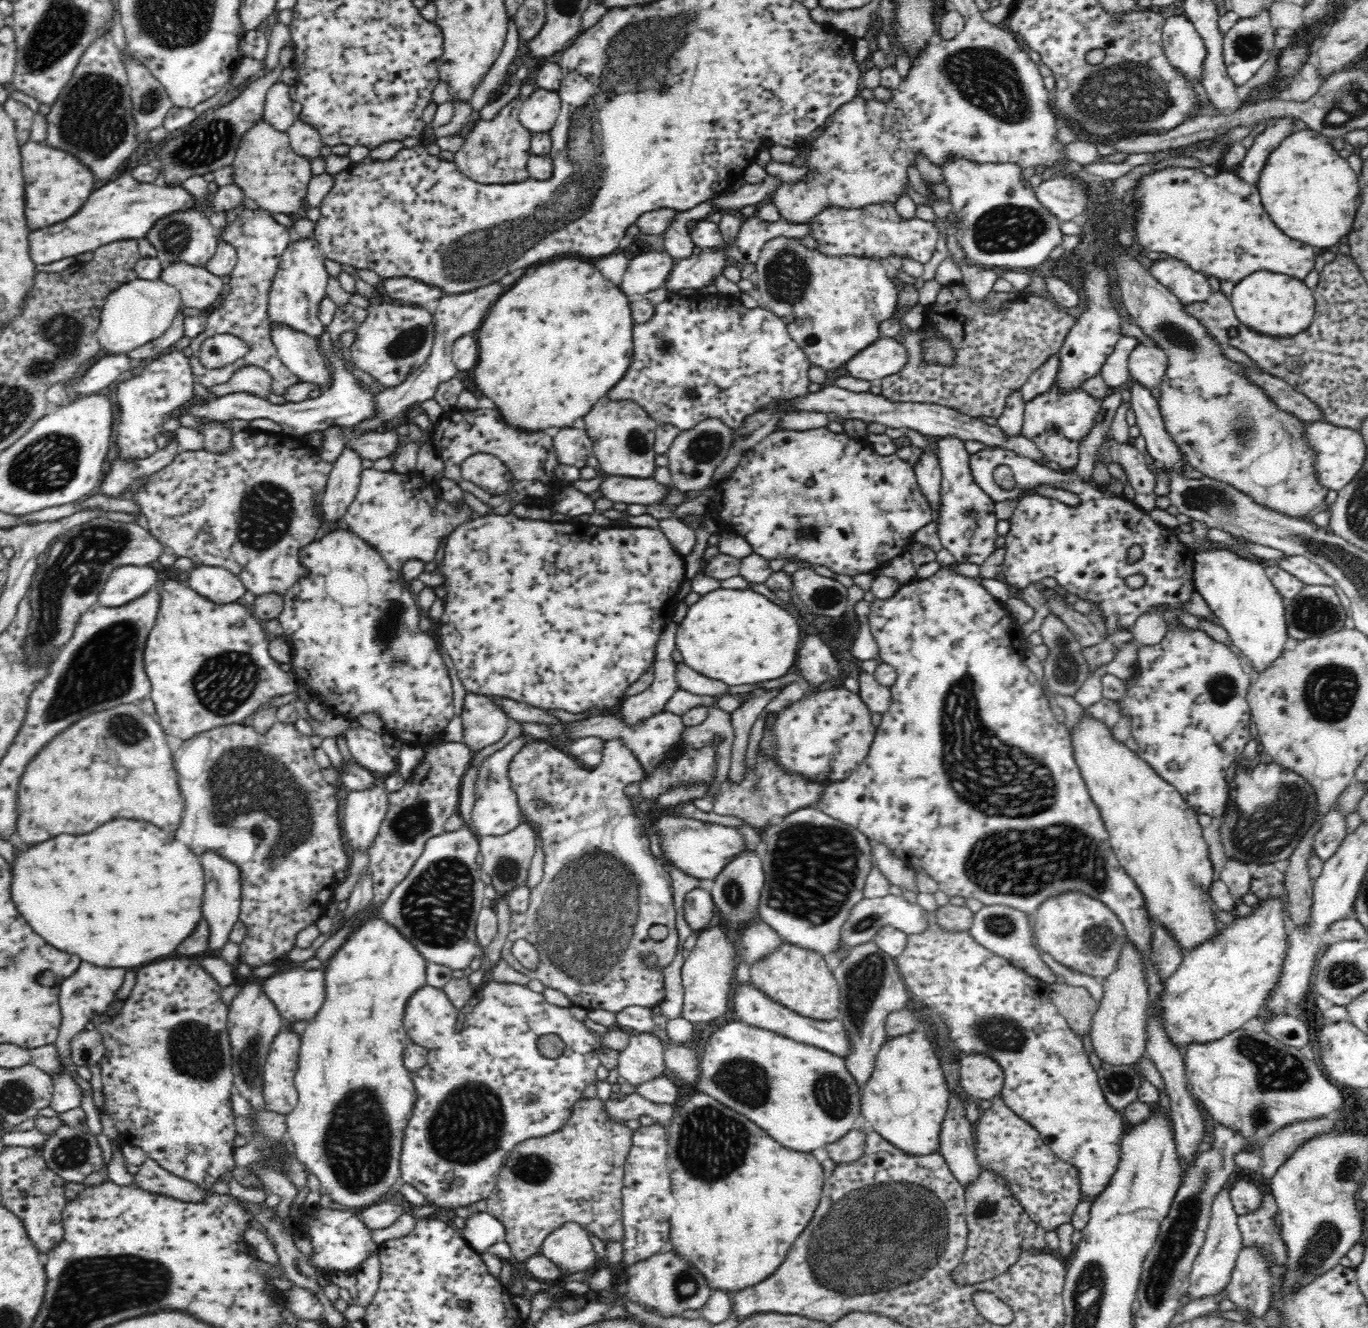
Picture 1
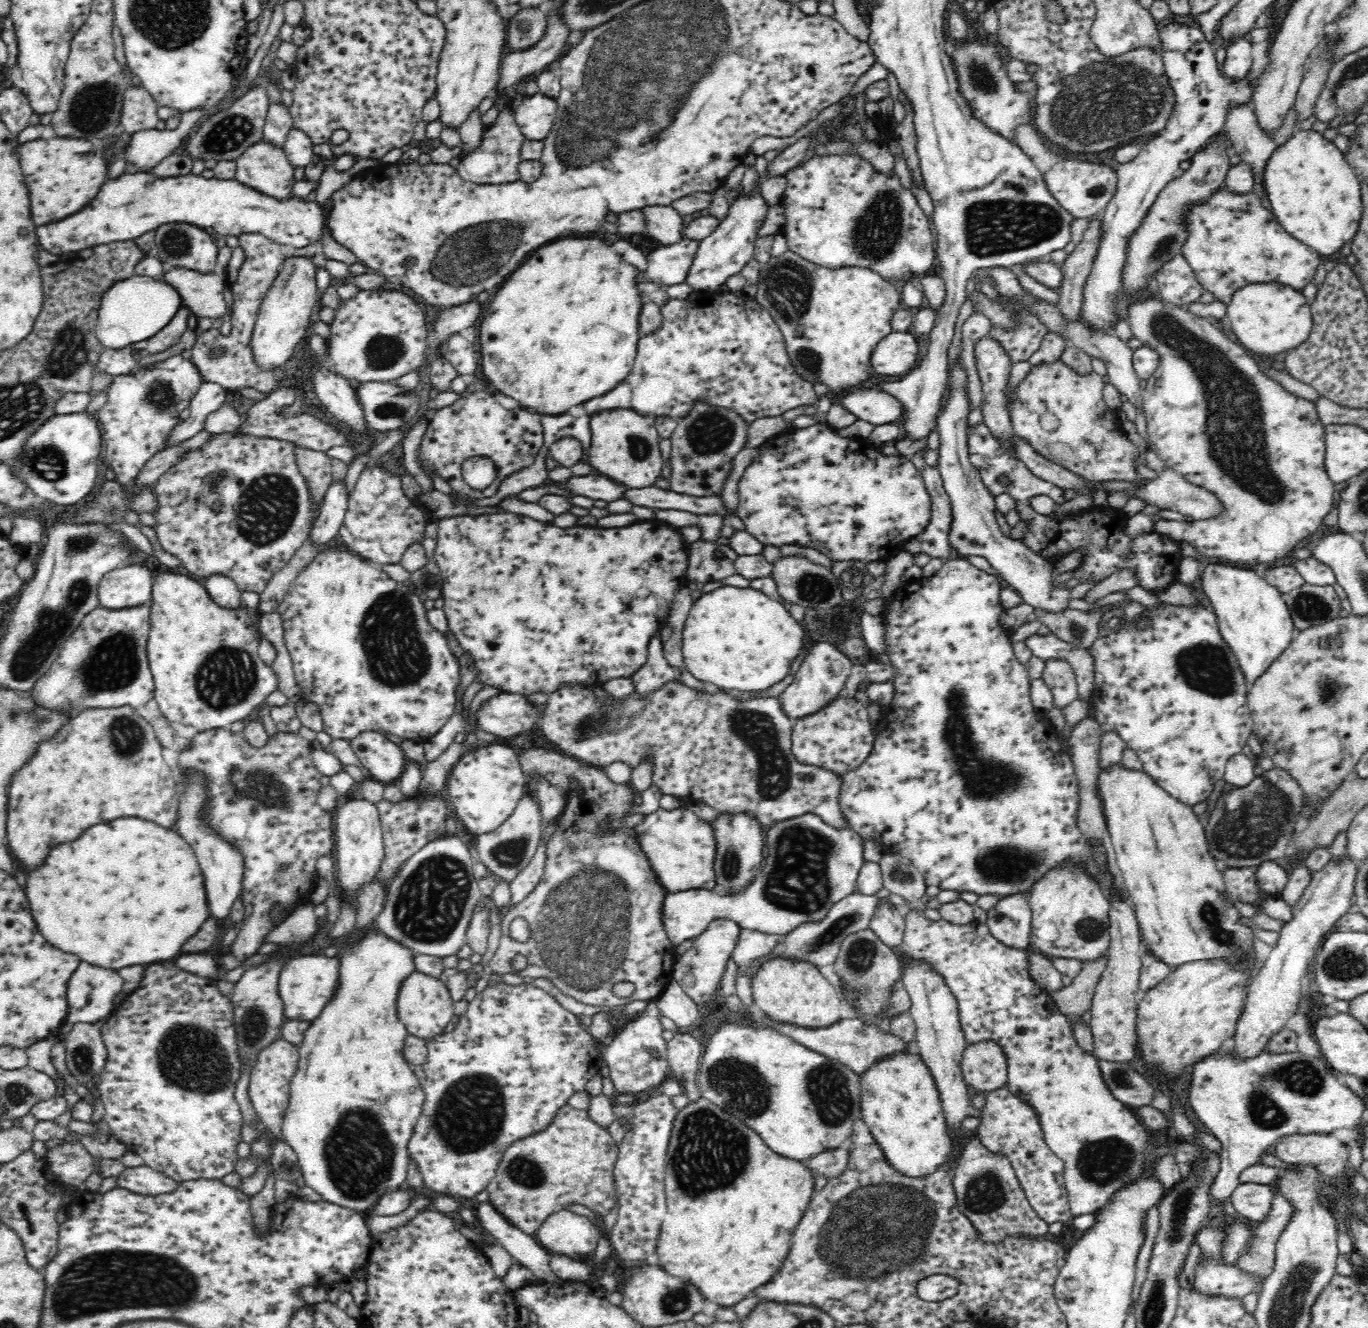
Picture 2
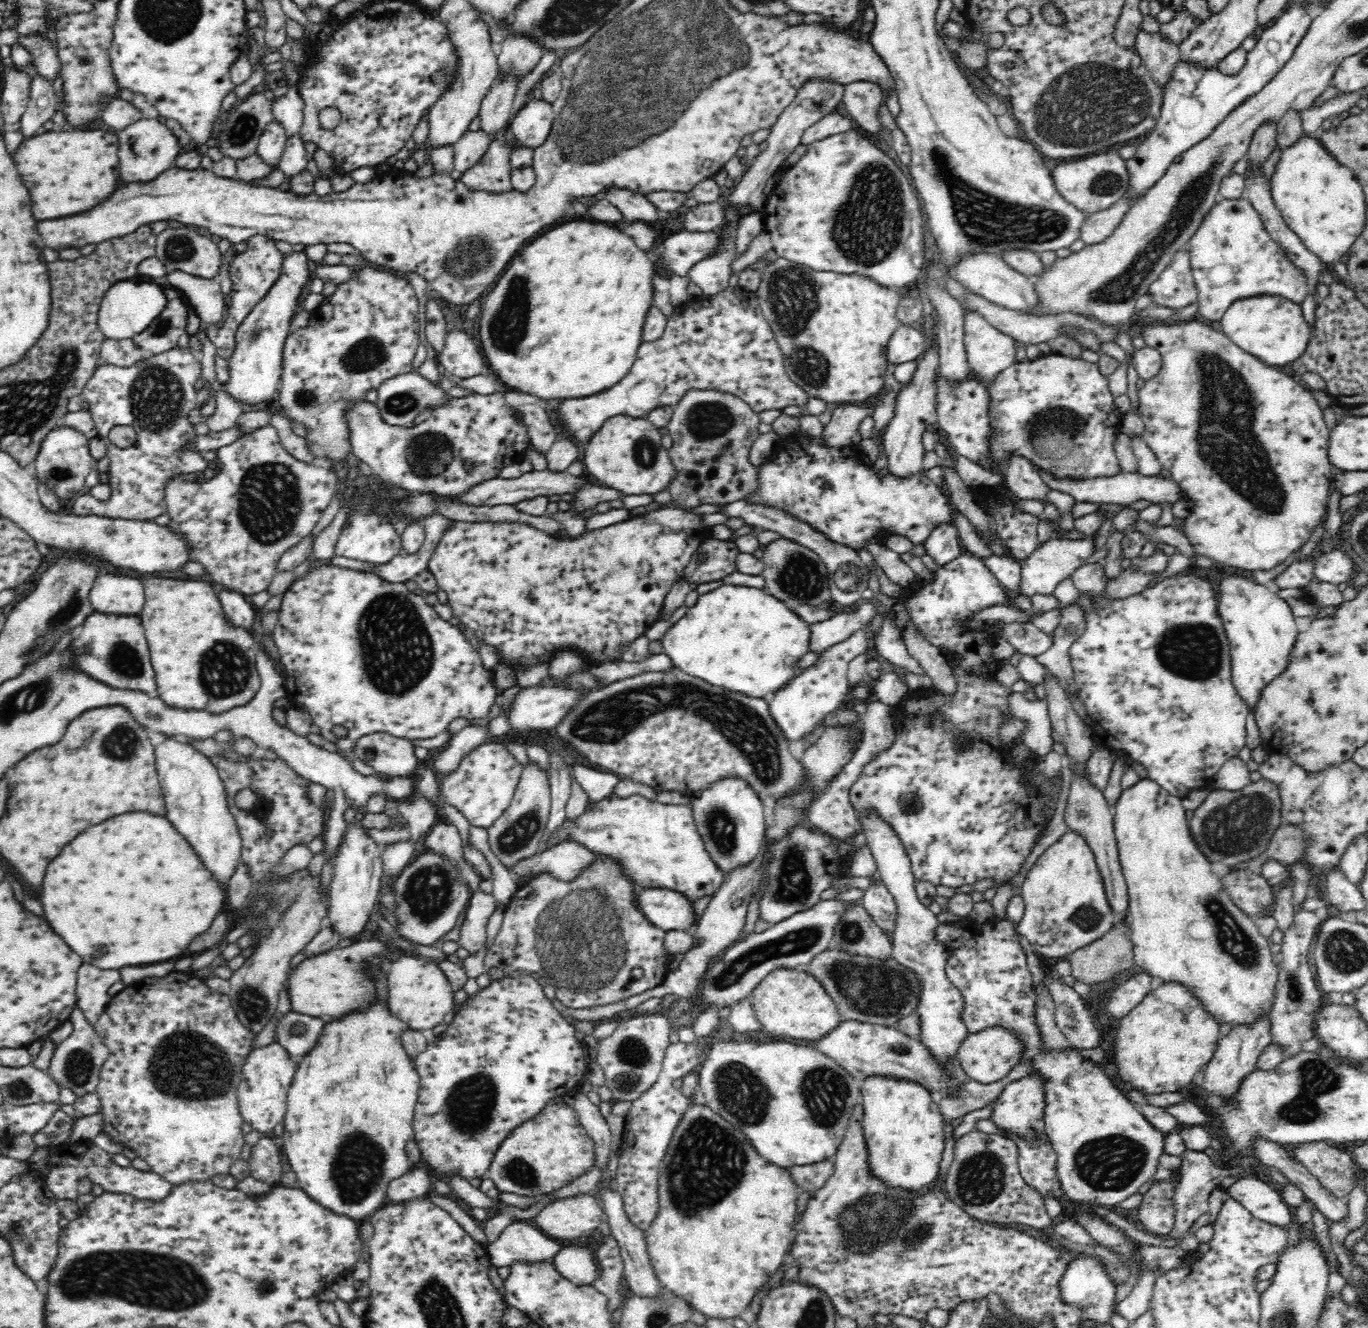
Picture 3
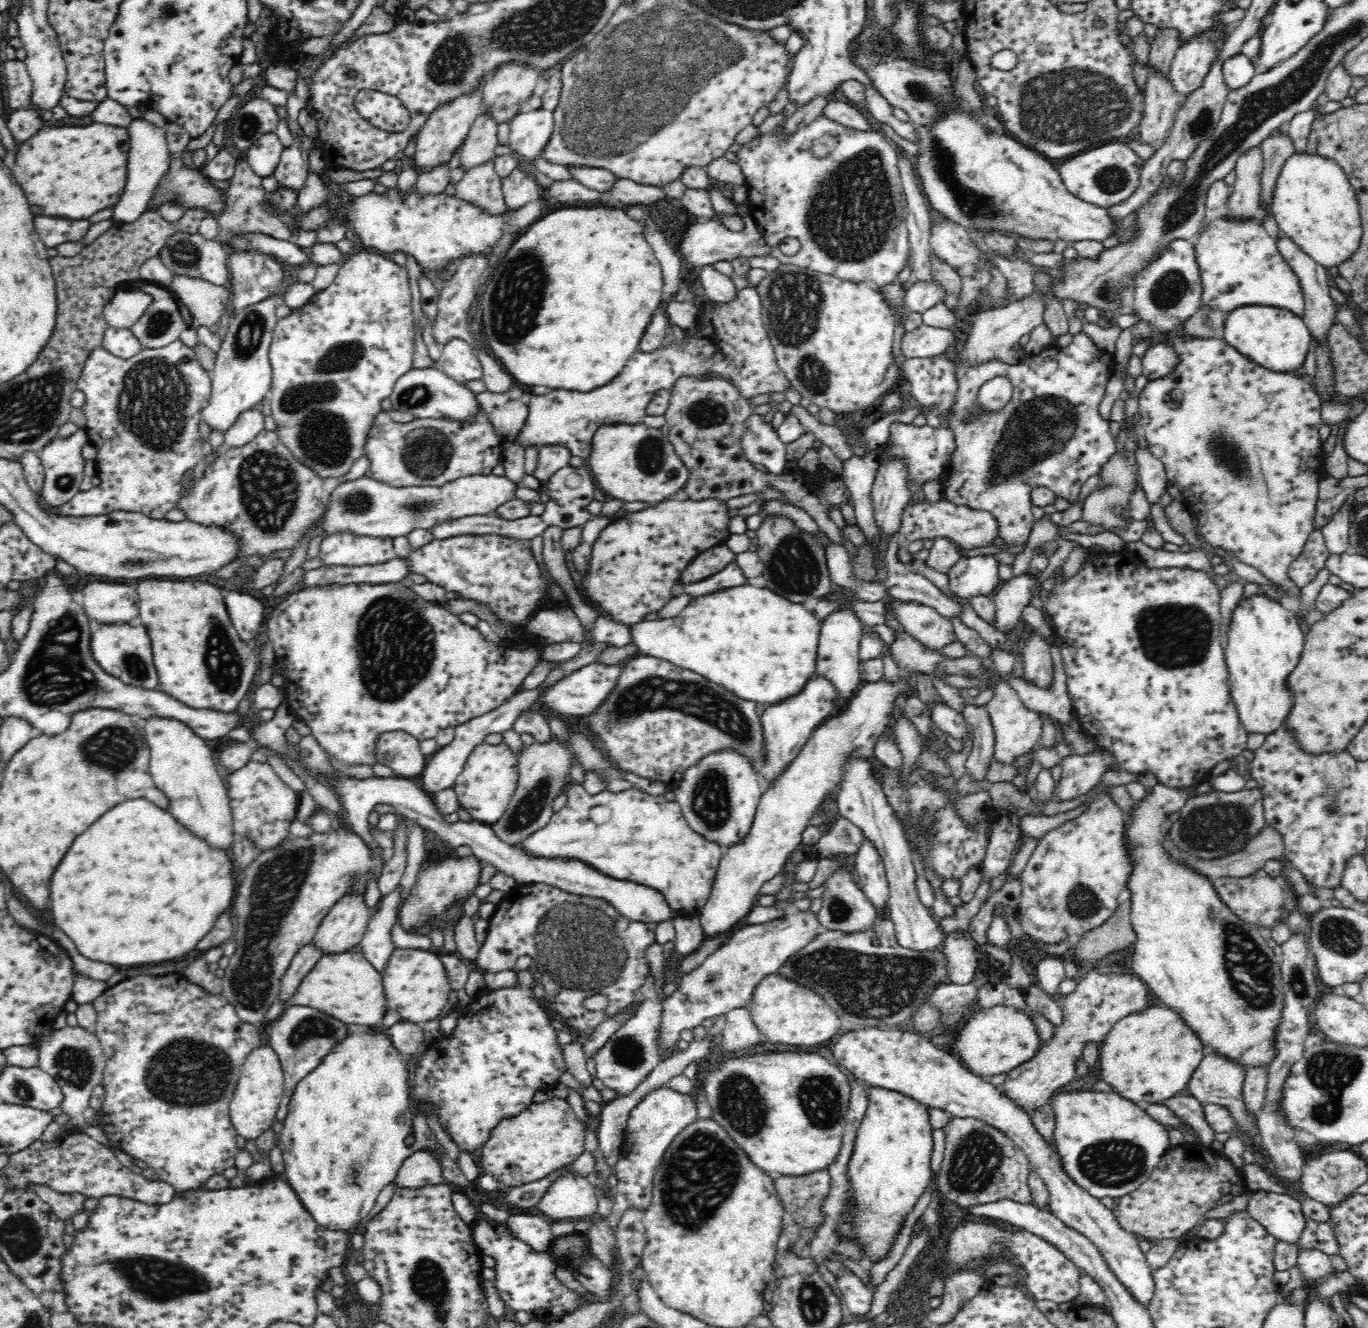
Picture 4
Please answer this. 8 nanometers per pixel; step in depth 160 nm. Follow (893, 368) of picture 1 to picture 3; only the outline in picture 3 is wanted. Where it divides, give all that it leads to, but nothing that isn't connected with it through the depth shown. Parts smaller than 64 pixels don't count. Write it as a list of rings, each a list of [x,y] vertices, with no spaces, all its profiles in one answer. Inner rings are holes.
[[[901,324],[888,342],[889,363],[898,366],[902,363],[920,360],[928,349],[929,338],[931,335],[928,330],[920,332],[910,327],[909,324]]]

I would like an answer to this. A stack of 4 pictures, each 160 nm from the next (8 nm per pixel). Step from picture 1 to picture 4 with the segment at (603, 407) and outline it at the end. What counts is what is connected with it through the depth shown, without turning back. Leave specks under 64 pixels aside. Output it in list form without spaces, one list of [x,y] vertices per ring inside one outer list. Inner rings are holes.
[[[644,423],[610,424],[595,432],[588,458],[596,487],[610,499],[622,502],[648,502],[651,506],[666,501],[686,486],[690,469],[676,453],[674,445],[658,428]]]

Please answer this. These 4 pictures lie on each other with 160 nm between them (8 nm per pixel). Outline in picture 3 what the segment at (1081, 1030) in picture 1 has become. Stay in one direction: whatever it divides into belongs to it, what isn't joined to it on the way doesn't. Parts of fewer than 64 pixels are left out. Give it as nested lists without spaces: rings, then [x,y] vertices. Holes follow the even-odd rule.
[[[1123,916],[1108,932],[1093,940],[1090,944],[1068,953],[1066,959],[1071,964],[1072,976],[1076,980],[1091,986],[1108,981],[1118,972],[1132,968],[1134,965],[1132,956],[1133,944],[1129,937],[1129,921],[1126,916]]]

